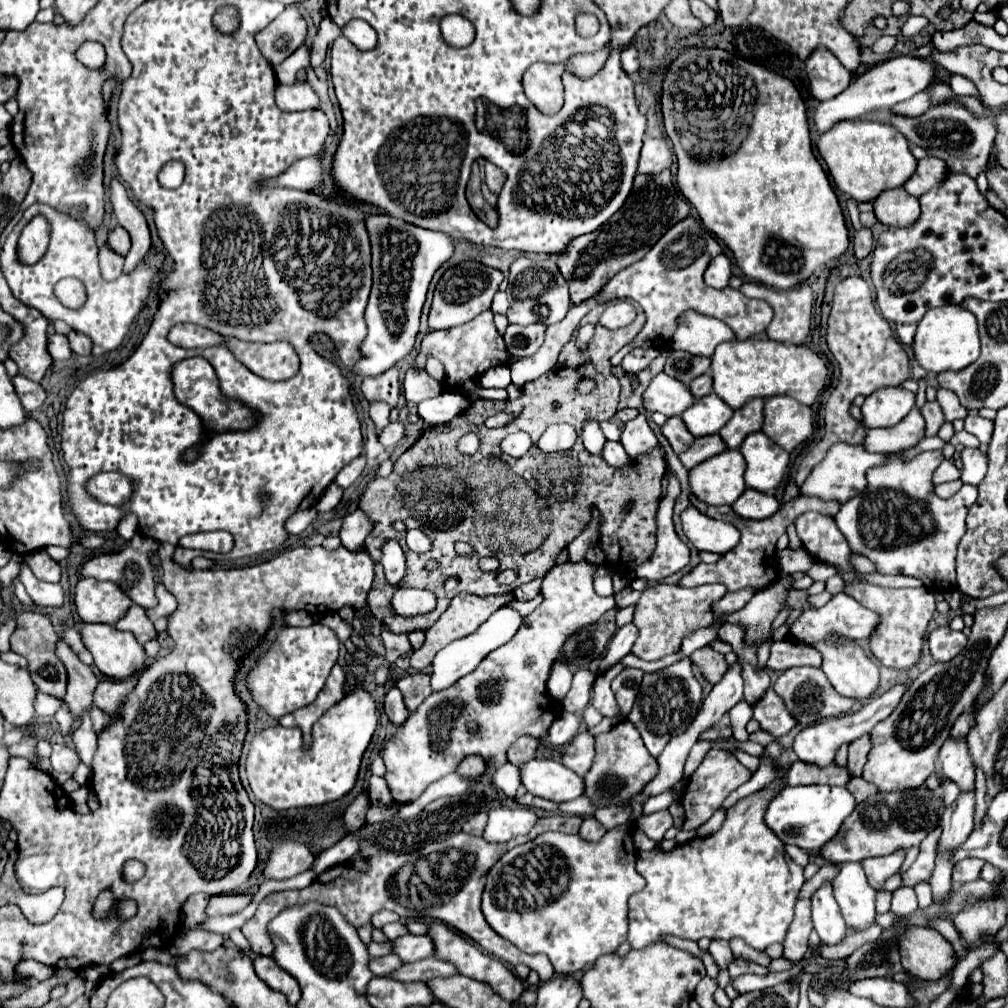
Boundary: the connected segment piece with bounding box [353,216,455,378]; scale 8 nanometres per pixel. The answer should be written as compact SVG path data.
M367 216L365 222L371 234L373 250L373 288L365 310L369 332L361 342L361 358L353 372L361 378L373 378L387 372L407 354L411 354L429 284L435 272L453 256L455 242L447 234L423 230L391 216Z

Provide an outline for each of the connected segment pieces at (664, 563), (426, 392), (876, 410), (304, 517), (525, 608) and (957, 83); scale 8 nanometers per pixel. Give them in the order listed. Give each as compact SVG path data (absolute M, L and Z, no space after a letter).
M666 462L666 475L669 475L667 494L661 498L657 508L657 546L647 562L635 564L631 576L641 576L647 580L663 580L689 562L689 548L679 540L673 530L673 504L681 494L679 480L669 472Z
M409 370L403 382L403 392L409 404L419 404L427 398L435 398L437 394L443 392L441 384L437 384L433 378L427 376L427 372L415 372Z
M903 386L879 388L865 398L863 422L867 428L895 426L901 422L915 406L915 394Z
M307 508L307 510L295 512L295 514L287 520L287 534L289 534L289 536L301 534L301 532L315 520L315 516L317 516L315 508Z
M541 594L537 596L537 598L533 598L533 600L529 600L529 602L519 602L519 600L511 600L509 602L509 606L511 608L515 608L521 616L527 616L527 614L531 614L537 606L541 604Z
M951 74L949 86L951 86L951 90L957 92L957 94L965 94L965 96L975 96L975 98L979 98L979 92L975 90L975 86L973 86L967 78L963 78L963 76L959 76L959 74Z

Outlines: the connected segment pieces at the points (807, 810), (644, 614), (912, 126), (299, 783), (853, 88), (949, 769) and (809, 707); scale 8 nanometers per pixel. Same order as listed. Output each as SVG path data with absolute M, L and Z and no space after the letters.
M785 786L767 806L765 822L783 840L783 844L799 846L805 852L817 852L831 840L841 822L853 812L855 798L846 786Z
M657 584L653 588L649 586L647 590L643 590L637 602L633 624L639 628L639 638L631 652L641 660L659 660L667 654L677 652L685 634L713 622L711 604L717 602L725 592L727 588L723 584L703 584L695 588L681 588L675 584Z
M947 102L929 108L919 118L889 116L887 122L891 122L909 142L921 146L927 154L945 160L949 172L961 172L971 178L977 178L981 172L987 170L987 162L995 138L995 118L989 116L987 110L983 118L975 118L967 108L963 108L963 104Z
M357 688L313 724L313 746L309 750L301 748L303 736L297 726L271 726L257 732L245 760L255 798L275 810L323 806L341 800L357 784L359 766L377 728L377 720L375 698L367 690Z
M895 56L891 60L885 60L883 64L877 64L867 72L863 72L861 76L857 76L843 94L819 104L815 110L817 132L819 134L827 132L839 120L853 120L853 118L861 118L867 112L893 108L897 102L909 100L917 92L925 90L931 82L933 82L933 66L927 60L913 56Z
M949 738L939 752L941 772L953 780L961 792L969 792L975 788L975 768L971 764L965 740Z
M789 668L777 678L777 682L773 684L773 690L783 698L787 710L791 712L791 716L795 716L795 722L799 726L811 726L817 722L817 718L843 716L853 708L851 698L839 696L831 688L831 684L821 668Z

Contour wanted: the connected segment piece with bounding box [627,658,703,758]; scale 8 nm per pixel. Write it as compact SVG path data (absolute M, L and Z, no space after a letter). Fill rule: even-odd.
M683 658L681 662L677 662L665 670L643 676L639 696L633 704L633 710L627 716L627 720L635 724L647 750L651 752L651 756L657 758L673 736L687 730L687 726L693 722L697 710L701 708L701 700L703 700L701 684L697 682L697 678L691 672L691 662L687 658Z

